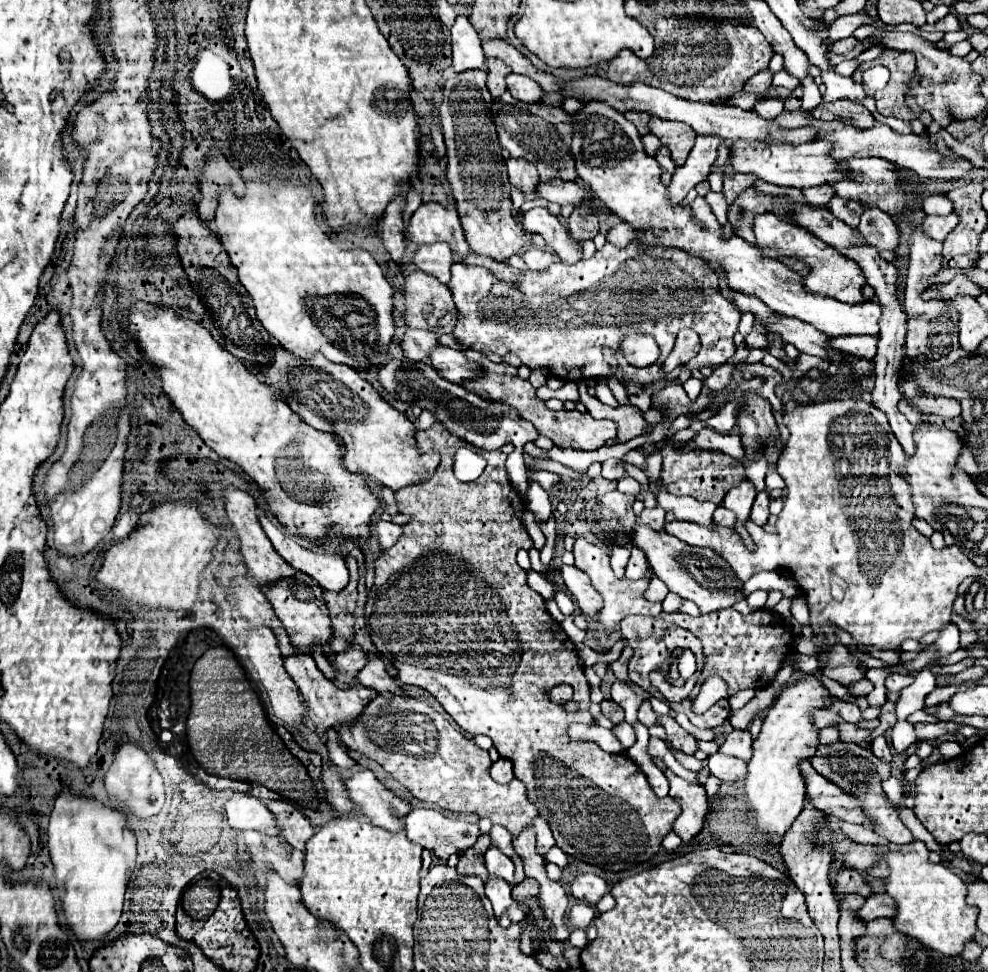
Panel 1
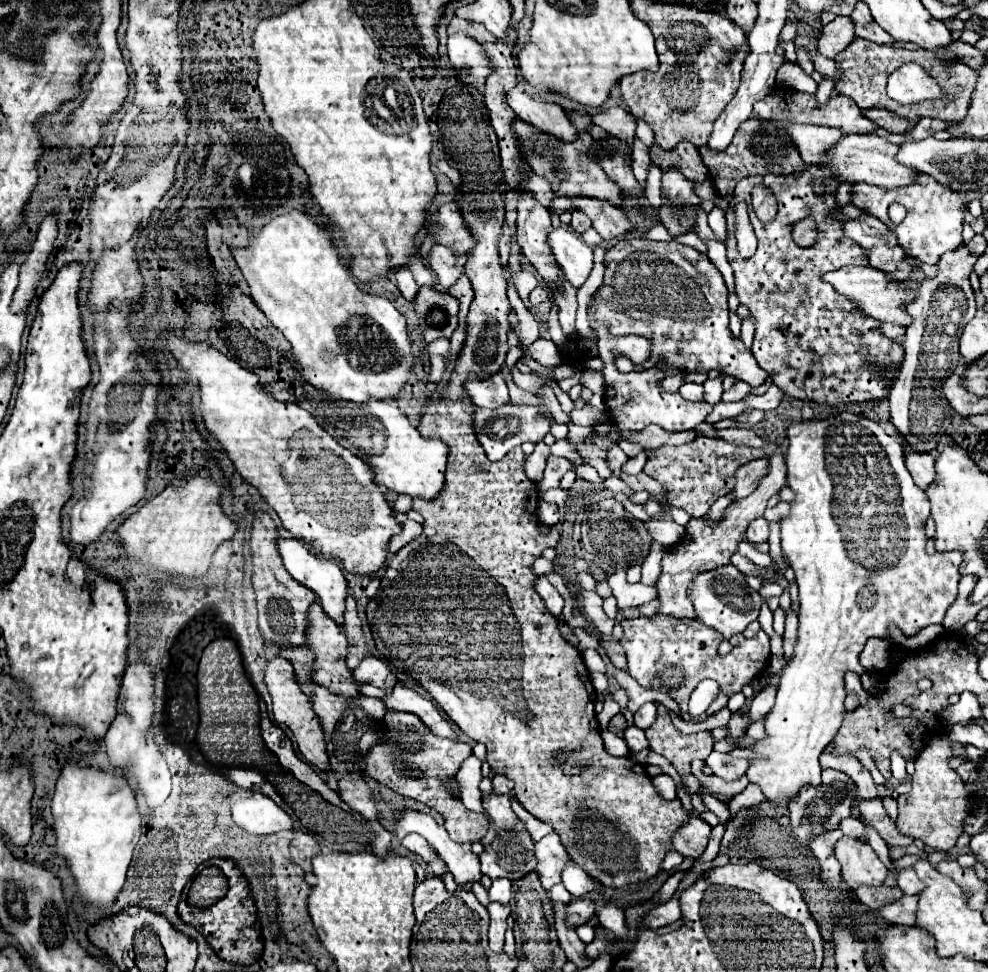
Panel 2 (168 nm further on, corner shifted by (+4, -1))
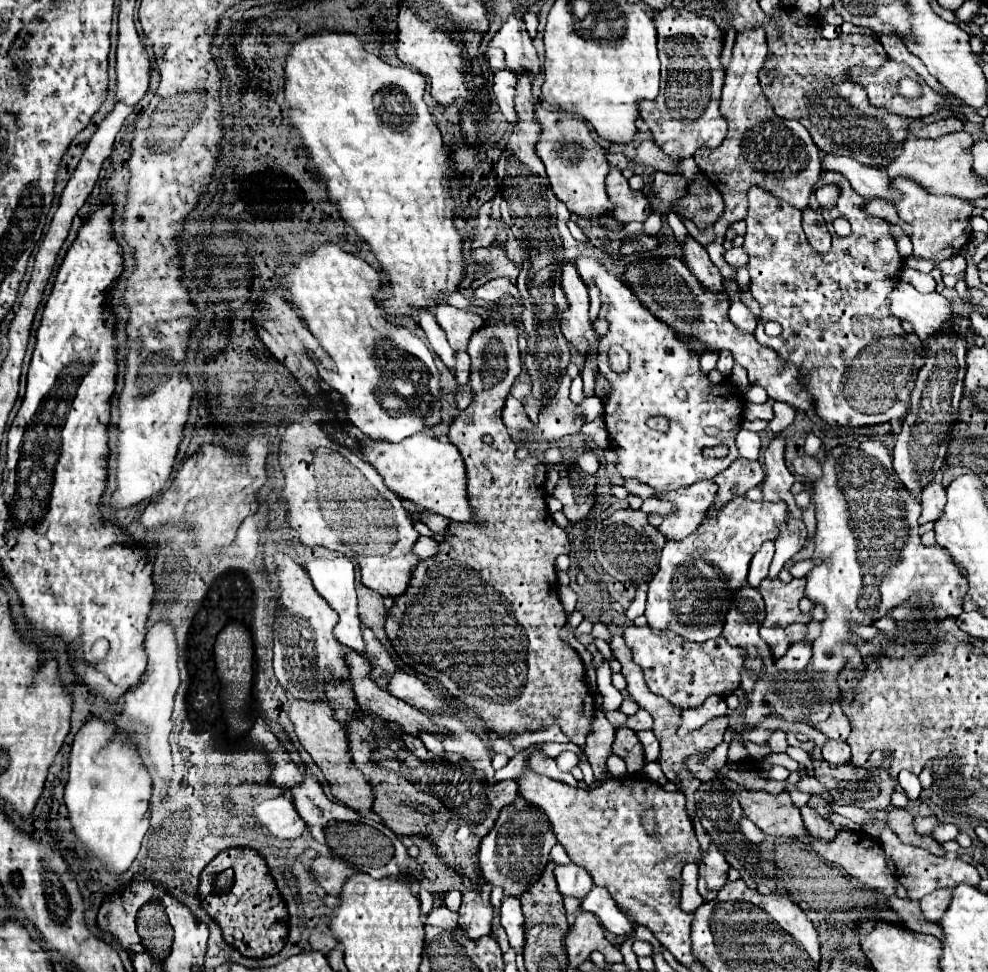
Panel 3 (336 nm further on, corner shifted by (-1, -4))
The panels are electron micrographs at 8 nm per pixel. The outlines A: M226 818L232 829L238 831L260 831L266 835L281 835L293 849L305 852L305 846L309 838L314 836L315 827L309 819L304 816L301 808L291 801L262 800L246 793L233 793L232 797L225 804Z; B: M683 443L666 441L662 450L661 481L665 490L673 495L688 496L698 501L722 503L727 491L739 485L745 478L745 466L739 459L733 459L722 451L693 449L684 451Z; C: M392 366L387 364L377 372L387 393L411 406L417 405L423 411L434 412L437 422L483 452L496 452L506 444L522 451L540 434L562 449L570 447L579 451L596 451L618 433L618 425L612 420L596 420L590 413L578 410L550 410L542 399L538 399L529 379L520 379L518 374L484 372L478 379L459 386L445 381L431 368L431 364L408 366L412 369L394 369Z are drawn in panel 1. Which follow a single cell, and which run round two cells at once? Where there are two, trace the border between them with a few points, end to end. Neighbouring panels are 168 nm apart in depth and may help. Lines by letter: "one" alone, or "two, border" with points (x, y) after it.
A: two, border (265, 800), (265, 804), (271, 810), (279, 827), (279, 834)
B: one
C: two, border (463, 385), (482, 397), (510, 404), (540, 433)

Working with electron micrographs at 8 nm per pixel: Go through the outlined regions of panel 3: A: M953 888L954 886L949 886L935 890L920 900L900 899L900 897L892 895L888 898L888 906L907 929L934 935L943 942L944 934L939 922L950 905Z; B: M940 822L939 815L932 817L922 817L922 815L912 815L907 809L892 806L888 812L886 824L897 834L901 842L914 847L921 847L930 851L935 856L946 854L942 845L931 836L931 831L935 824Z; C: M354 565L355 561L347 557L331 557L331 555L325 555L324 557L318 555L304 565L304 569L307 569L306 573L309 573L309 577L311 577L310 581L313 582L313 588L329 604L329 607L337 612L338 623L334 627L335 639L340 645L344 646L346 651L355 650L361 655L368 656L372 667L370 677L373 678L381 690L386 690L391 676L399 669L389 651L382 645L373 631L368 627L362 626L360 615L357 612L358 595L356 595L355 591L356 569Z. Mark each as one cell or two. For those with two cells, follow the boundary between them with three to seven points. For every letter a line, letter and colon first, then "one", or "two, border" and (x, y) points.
A: two, border (920, 900), (920, 911), (927, 918), (938, 923)
B: two, border (914, 816), (913, 827), (918, 832), (929, 836)
C: two, border (362, 626), (361, 633), (365, 643), (366, 655)

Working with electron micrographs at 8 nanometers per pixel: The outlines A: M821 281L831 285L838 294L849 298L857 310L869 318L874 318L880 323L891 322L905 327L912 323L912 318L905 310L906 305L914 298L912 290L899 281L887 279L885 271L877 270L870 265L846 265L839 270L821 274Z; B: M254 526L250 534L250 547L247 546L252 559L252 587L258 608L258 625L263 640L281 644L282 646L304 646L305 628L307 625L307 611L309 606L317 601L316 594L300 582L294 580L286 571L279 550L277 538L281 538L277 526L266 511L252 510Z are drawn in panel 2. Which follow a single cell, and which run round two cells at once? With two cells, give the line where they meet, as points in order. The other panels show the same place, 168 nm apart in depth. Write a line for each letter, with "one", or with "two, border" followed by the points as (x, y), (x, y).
A: one
B: one

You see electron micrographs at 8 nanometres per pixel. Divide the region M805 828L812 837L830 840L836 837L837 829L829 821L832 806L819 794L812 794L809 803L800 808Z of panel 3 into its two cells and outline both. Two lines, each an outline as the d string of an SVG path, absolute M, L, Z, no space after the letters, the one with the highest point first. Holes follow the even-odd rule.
M812 794L808 805L810 805L812 809L815 809L819 815L822 815L823 818L829 820L829 816L832 813L832 806L829 805L829 803L827 803L827 800L823 799L821 795Z
M804 805L800 808L801 816L804 821L805 828L812 837L830 840L836 837L837 829L828 819L819 815L810 805Z

